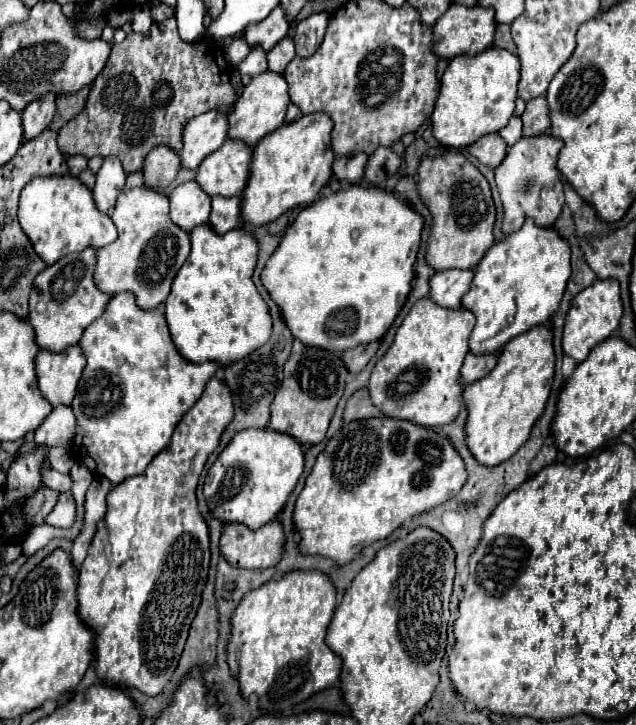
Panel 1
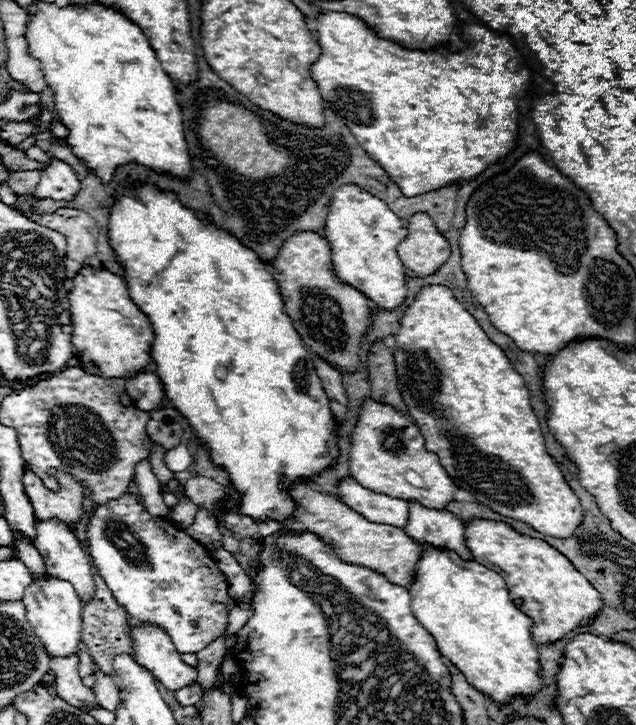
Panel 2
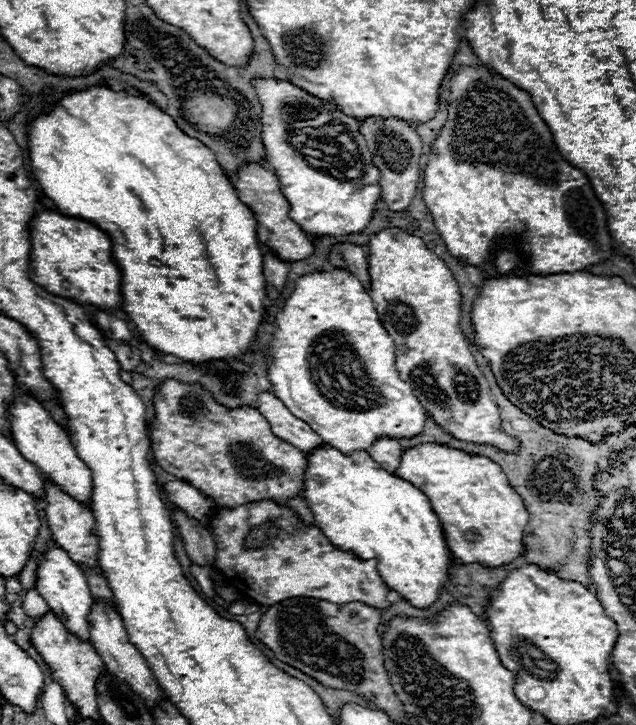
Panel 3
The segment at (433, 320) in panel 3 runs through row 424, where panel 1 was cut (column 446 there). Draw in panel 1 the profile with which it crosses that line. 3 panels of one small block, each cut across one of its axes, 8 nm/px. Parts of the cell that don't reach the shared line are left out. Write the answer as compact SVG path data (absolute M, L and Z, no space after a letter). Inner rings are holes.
M370 418L356 420L346 426L326 444L316 458L312 472L306 478L306 486L300 492L294 506L294 526L300 534L298 548L302 554L326 556L338 564L348 564L364 546L388 538L406 520L424 514L460 492L466 482L466 470L462 458L454 446L448 444L440 432L412 426L412 422L396 418Z

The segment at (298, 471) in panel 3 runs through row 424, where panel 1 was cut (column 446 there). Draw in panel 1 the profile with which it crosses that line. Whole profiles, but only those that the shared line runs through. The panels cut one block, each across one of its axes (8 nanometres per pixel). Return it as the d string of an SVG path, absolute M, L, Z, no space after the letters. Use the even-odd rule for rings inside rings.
M462 154L444 156L422 156L418 164L416 188L420 200L432 214L432 226L426 246L426 262L430 268L438 270L472 270L486 250L494 244L494 220L496 210L490 194L490 186L480 170Z

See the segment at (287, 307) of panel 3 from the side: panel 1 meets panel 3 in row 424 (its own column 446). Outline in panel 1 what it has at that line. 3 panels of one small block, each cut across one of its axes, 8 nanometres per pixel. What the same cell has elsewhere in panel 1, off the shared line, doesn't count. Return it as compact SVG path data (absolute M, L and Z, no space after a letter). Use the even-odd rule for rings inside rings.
M422 298L412 306L396 332L388 352L376 362L368 392L372 404L388 418L410 420L424 428L438 428L452 422L464 406L462 386L458 382L460 366L468 354L468 338L474 328L470 310L444 310Z

